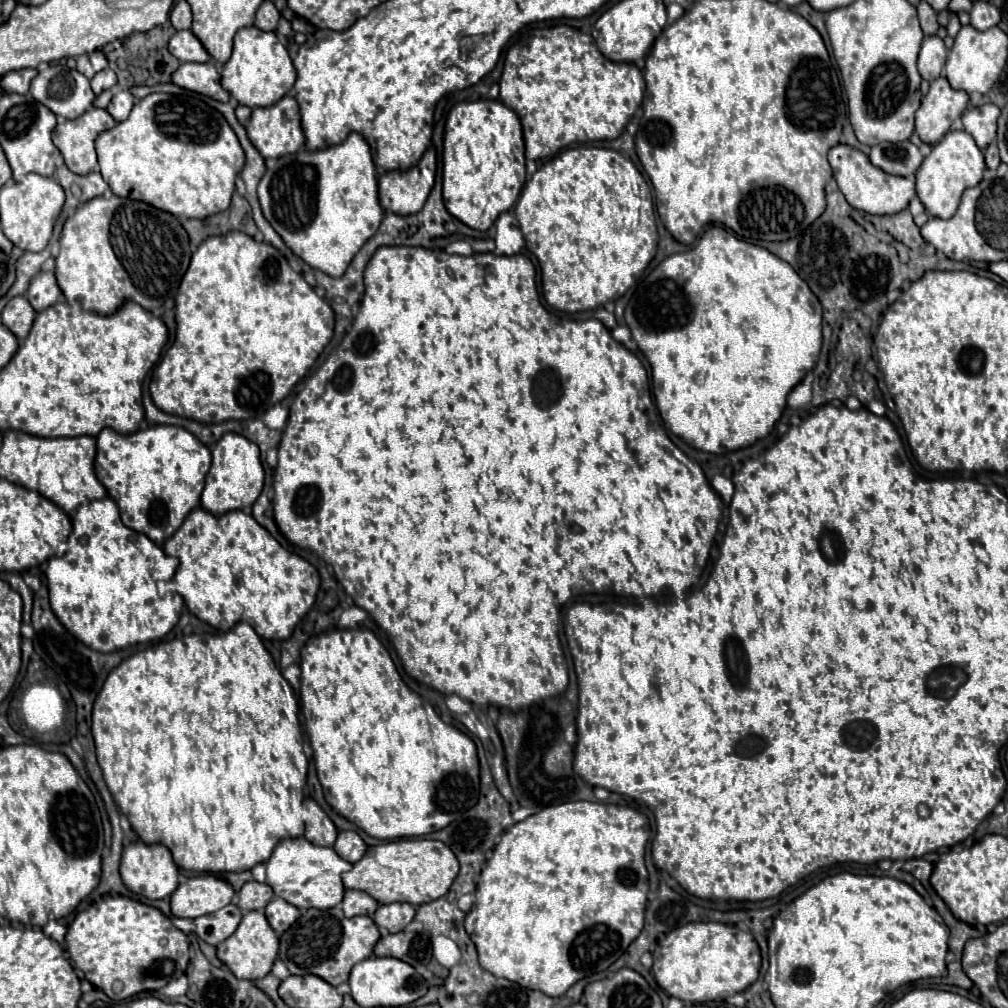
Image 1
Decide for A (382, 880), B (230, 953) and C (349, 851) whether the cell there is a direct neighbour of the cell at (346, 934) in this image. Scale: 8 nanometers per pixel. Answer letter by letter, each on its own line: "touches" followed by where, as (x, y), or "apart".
A: apart
B: touches (279, 947)
C: apart

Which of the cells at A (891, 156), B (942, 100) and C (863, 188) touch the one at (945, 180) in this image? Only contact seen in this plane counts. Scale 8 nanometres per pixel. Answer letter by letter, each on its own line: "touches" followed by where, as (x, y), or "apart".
A: touches (919, 167)
B: touches (942, 138)
C: touches (915, 187)

